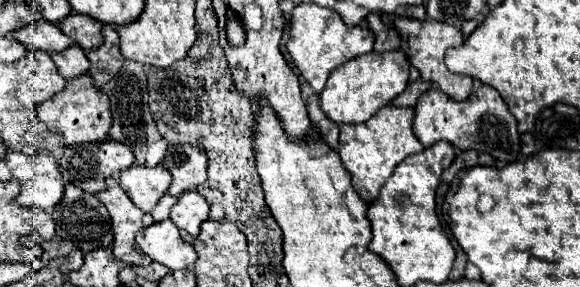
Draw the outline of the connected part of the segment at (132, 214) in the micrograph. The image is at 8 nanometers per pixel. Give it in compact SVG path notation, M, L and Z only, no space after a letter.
M110 178L106 182L106 190L98 192L96 196L100 202L108 208L112 218L112 234L114 244L112 252L118 260L130 264L130 266L148 266L152 260L140 252L140 248L134 242L134 234L144 228L142 226L142 210L136 208L136 204L122 192L116 178Z

